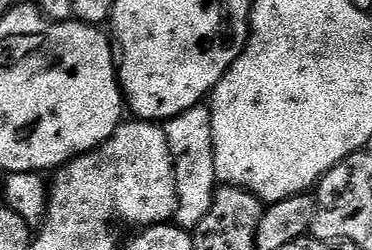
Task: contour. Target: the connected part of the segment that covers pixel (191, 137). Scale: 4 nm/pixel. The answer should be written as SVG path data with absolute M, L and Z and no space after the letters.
M205 104L197 105L165 122L164 128L170 153L174 157L176 175L178 206L174 212L174 221L180 228L192 231L200 219L208 215L208 207L212 207L214 202L214 190L220 185L212 143L212 115Z

